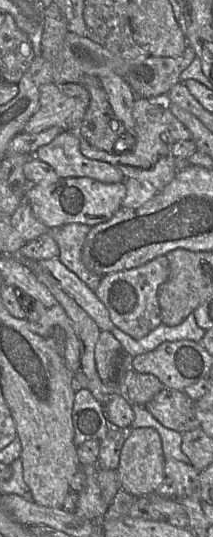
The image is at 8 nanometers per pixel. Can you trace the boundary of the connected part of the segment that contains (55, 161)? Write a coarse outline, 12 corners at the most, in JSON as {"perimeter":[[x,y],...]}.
{"perimeter":[[63,130],[34,156],[59,178],[124,181],[113,165],[85,157],[81,137]]}

